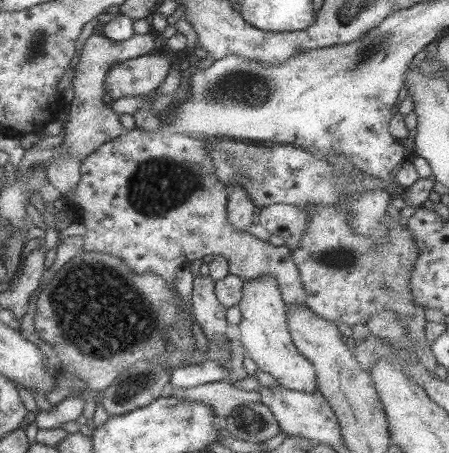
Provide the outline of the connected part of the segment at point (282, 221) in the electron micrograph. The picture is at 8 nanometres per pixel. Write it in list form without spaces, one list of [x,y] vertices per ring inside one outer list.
[[[271,204],[270,206],[261,208],[258,214],[258,223],[271,235],[277,235],[285,242],[284,246],[290,251],[297,248],[303,232],[307,230],[307,213],[297,209],[295,205]]]

